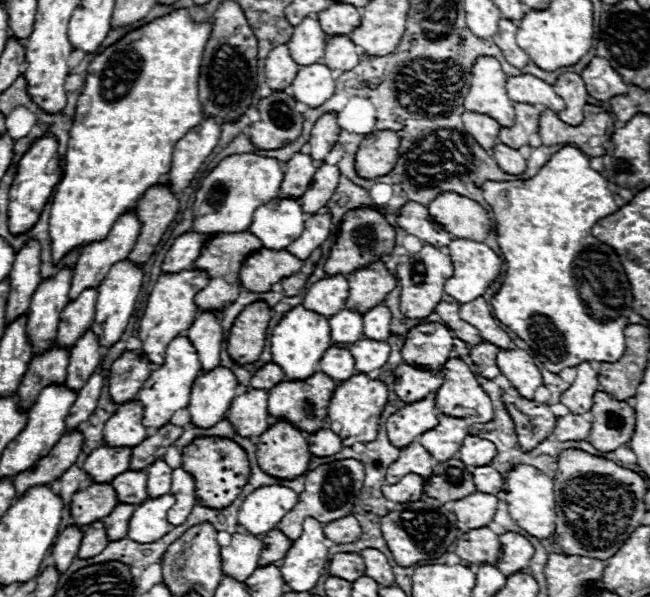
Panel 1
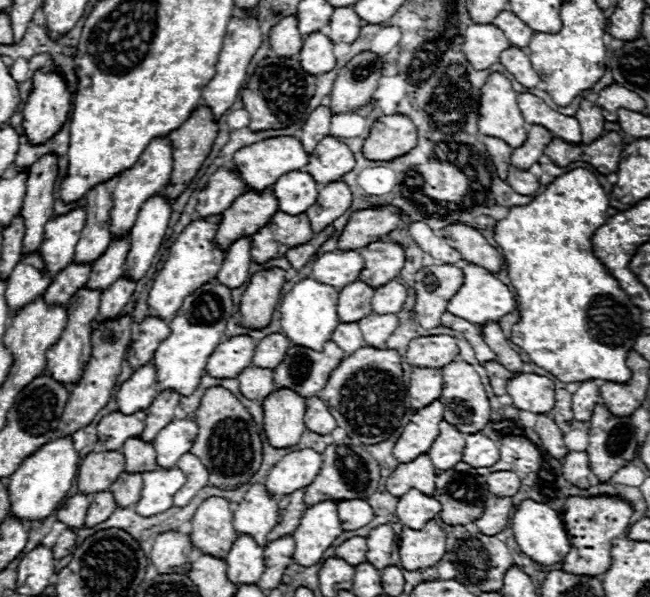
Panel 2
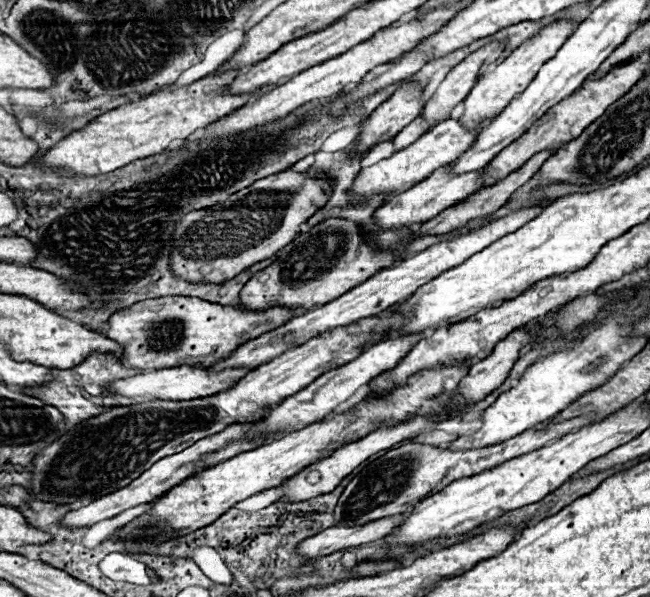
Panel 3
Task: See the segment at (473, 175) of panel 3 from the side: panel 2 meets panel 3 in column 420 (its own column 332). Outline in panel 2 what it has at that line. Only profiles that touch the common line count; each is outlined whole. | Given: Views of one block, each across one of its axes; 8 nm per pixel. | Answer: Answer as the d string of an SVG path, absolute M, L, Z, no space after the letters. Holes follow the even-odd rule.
M330 182L324 184L318 192L318 200L314 208L308 208L310 226L314 232L330 226L338 216L342 216L352 204L352 192L346 182Z

